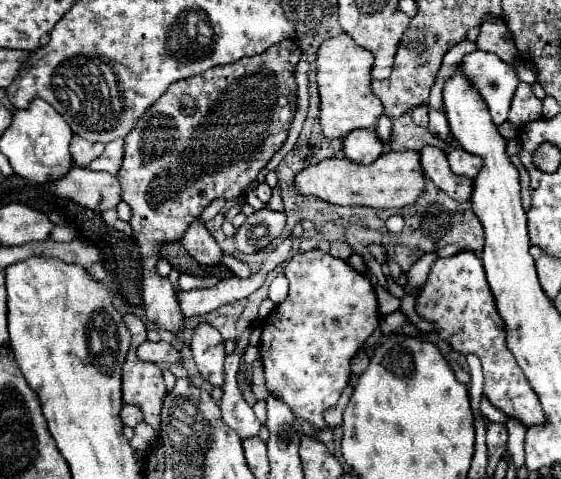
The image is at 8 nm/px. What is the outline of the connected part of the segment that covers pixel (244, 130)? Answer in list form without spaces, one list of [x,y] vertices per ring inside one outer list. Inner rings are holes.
[[[283,41],[265,51],[263,55],[253,55],[241,59],[239,63],[229,63],[227,67],[213,67],[203,75],[193,75],[191,79],[181,79],[167,89],[167,95],[139,119],[131,135],[125,139],[125,157],[117,173],[121,183],[121,199],[131,207],[131,227],[137,237],[141,257],[143,257],[143,305],[145,315],[151,323],[173,335],[183,333],[183,313],[179,309],[175,291],[171,283],[155,273],[159,261],[159,245],[165,241],[177,241],[183,237],[187,227],[199,219],[203,209],[215,199],[237,201],[245,187],[257,179],[259,171],[271,161],[271,157],[281,149],[287,139],[287,131],[293,119],[293,105],[289,101],[289,87],[293,81],[293,71],[299,63],[301,51],[293,41]]]

